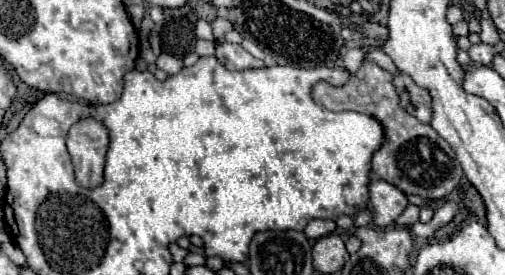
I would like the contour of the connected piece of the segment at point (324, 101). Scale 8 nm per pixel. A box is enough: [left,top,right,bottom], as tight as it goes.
[312,61,462,201]

